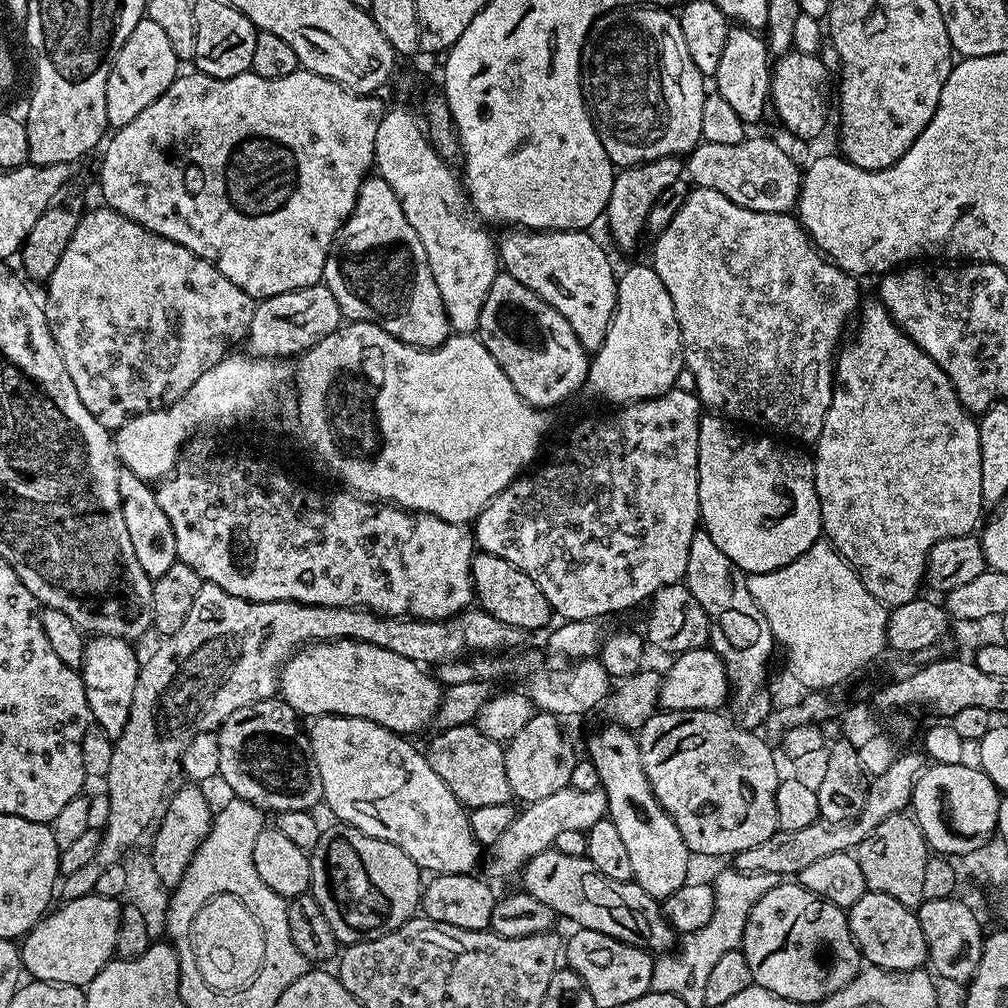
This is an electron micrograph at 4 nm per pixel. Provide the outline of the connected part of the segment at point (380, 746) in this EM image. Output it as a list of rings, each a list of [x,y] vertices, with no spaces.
[[[317,716],[311,724],[312,753],[318,774],[322,774],[323,803],[328,804],[337,821],[398,846],[425,873],[467,876],[477,871],[482,845],[471,832],[469,813],[450,794],[450,786],[434,774],[427,755],[421,749],[419,752],[407,735],[353,716]]]

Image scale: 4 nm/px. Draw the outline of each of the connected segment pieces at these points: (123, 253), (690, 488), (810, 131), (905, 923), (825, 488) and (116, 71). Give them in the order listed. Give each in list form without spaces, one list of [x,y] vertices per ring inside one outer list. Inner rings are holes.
[[[99,206],[93,212],[85,211],[78,222],[78,230],[74,230],[74,238],[70,238],[70,246],[62,250],[62,258],[58,266],[54,266],[54,274],[46,282],[48,300],[44,304],[44,313],[52,331],[54,342],[62,354],[62,362],[66,362],[66,370],[74,382],[74,390],[78,390],[78,398],[82,398],[82,406],[102,422],[102,426],[109,430],[121,428],[130,418],[140,416],[143,412],[153,412],[155,408],[162,408],[173,404],[206,370],[210,370],[218,361],[229,355],[236,343],[243,341],[250,330],[250,321],[254,318],[257,301],[242,291],[226,274],[222,274],[209,260],[198,258],[186,246],[178,246],[178,242],[170,242],[170,238],[162,238],[150,230],[134,222],[130,218],[114,211],[107,206]]]
[[[677,386],[670,389],[666,394],[655,396],[652,400],[640,400],[637,404],[626,404],[619,409],[617,416],[592,416],[589,420],[580,420],[572,428],[572,433],[568,436],[568,456],[564,456],[561,460],[552,460],[549,464],[544,464],[541,468],[533,467],[531,470],[525,471],[510,482],[510,486],[506,486],[506,490],[502,490],[488,505],[480,511],[480,515],[474,521],[474,544],[481,552],[489,552],[495,557],[504,558],[506,562],[510,562],[514,566],[518,566],[518,570],[522,570],[529,578],[539,586],[542,594],[546,596],[546,600],[550,602],[553,613],[559,617],[561,621],[566,620],[600,620],[608,616],[611,612],[624,612],[627,608],[632,608],[635,604],[643,605],[651,599],[653,593],[658,591],[662,586],[674,584],[684,580],[686,574],[686,558],[690,558],[690,542],[694,538],[694,534],[698,530],[702,517],[700,514],[700,503],[698,502],[698,430],[702,426],[702,405],[695,391],[686,389],[683,386]]]
[[[789,50],[773,63],[769,83],[769,101],[781,124],[802,140],[818,137],[826,126],[831,71],[821,62],[819,55],[802,54]]]
[[[866,891],[862,894],[862,898],[858,898],[858,902],[854,902],[854,906],[852,908],[847,909],[847,913],[848,925],[850,926],[850,934],[852,935],[854,942],[858,946],[861,957],[863,957],[863,959],[867,961],[867,963],[871,965],[871,967],[885,968],[886,970],[890,970],[891,972],[909,972],[910,970],[914,970],[915,968],[923,969],[925,967],[928,958],[926,934],[922,934],[922,926],[918,922],[915,911],[913,911],[913,909],[911,908],[907,908],[906,906],[902,906],[902,902],[898,902],[898,898],[890,898],[890,894],[878,894],[877,892]]]
[[[879,298],[863,301],[858,312],[859,320],[860,325],[856,328],[856,337],[849,344],[847,341],[839,349],[834,361],[830,410],[826,410],[826,418],[822,422],[822,434],[814,441],[816,499],[820,509],[822,532],[828,543],[856,571],[862,586],[866,586],[866,590],[870,590],[870,594],[874,594],[874,598],[878,598],[881,604],[889,609],[894,609],[902,606],[902,602],[910,602],[921,595],[920,588],[922,589],[924,584],[924,567],[930,550],[938,542],[955,536],[967,536],[973,531],[972,527],[976,523],[977,525],[981,523],[980,511],[985,511],[986,505],[982,498],[982,450],[978,446],[980,425],[977,417],[962,406],[947,374],[896,325],[892,320],[892,315]]]
[[[143,19],[134,26],[134,31],[126,42],[122,42],[122,50],[112,59],[112,69],[106,82],[106,118],[113,129],[126,126],[126,122],[134,122],[150,102],[157,100],[166,89],[173,84],[178,75],[178,61],[174,54],[174,46],[166,38],[164,31],[152,20]]]

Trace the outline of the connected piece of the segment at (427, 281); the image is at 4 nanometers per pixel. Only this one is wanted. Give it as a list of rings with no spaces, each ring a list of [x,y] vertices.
[[[378,174],[369,175],[358,190],[356,205],[348,221],[338,229],[328,249],[324,279],[322,283],[338,298],[340,315],[345,321],[364,320],[367,324],[377,324],[386,334],[417,348],[436,348],[450,335],[446,310],[442,306],[442,294],[438,294],[438,282],[430,274],[430,262],[422,241],[414,234],[414,226],[402,214],[402,206],[390,190],[390,186]]]

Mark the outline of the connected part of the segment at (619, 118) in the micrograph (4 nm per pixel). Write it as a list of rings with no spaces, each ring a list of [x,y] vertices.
[[[616,8],[613,12],[603,12],[592,24],[584,49],[580,51],[580,89],[584,95],[584,105],[588,107],[588,117],[592,120],[594,130],[612,159],[613,165],[620,168],[631,168],[633,164],[645,164],[647,160],[657,160],[667,156],[683,157],[692,151],[702,140],[702,102],[706,95],[706,77],[694,66],[690,54],[686,50],[686,42],[682,38],[682,26],[675,15],[663,12],[660,8]]]

